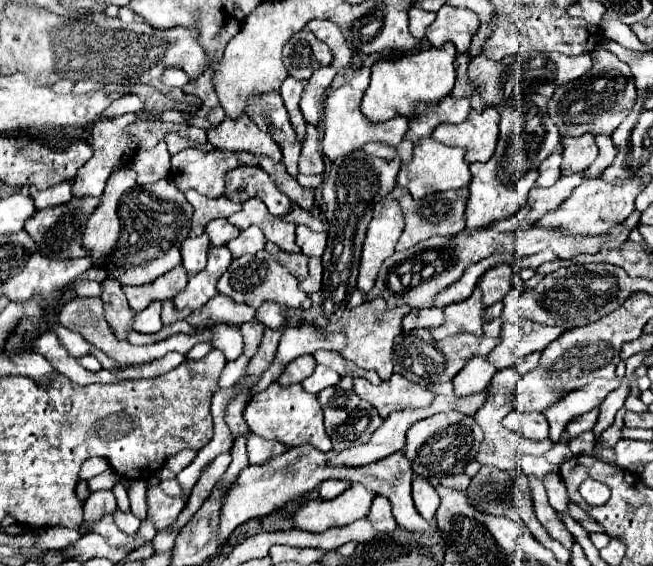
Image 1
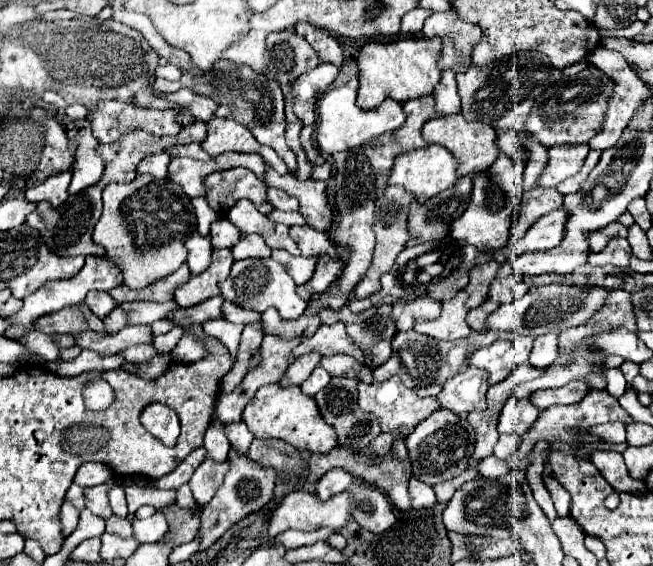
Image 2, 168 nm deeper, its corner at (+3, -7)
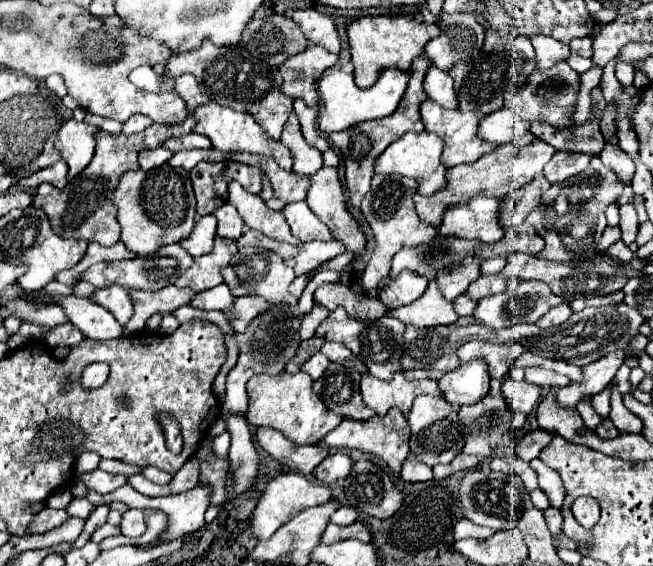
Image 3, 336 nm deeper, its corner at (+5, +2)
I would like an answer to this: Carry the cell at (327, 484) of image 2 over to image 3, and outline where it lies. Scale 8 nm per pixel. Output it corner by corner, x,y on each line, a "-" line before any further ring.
334,453
334,455
328,455
314,471
316,479
326,483
326,485
332,485
336,483
338,479
344,479
350,469
352,469
352,459
346,455
346,453

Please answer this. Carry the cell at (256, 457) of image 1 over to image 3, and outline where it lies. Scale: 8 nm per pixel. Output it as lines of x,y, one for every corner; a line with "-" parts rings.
258,427
256,441
276,461
298,469
304,475
312,473
328,455
328,451
322,445
296,445
290,439
286,439
280,431
270,427

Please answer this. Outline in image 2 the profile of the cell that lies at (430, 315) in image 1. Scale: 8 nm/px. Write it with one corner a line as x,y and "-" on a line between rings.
416,298
412,302
396,302
392,316
396,318
398,332
408,332
416,322
436,320
440,316
440,304
432,298

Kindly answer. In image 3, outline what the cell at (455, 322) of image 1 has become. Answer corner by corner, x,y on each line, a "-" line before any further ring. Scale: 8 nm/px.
434,281
428,283
426,293
422,297
418,297
412,305
404,305
404,307
398,307
398,309
386,311
386,313
390,313
390,317
398,317
406,325
414,325
418,329
450,325
458,319
454,305
450,301
446,301
442,297
442,293
438,293
438,287
434,285

